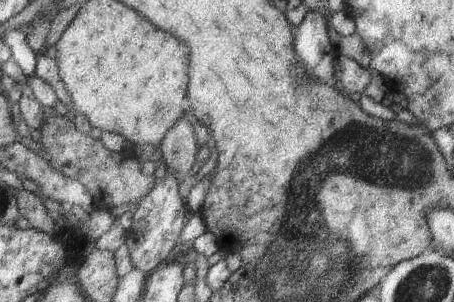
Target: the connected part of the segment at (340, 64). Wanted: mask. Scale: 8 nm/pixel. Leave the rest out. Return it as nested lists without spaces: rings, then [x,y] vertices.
[[[343,55],[336,58],[333,69],[336,80],[341,83],[347,94],[356,91],[364,93],[373,78],[371,68],[361,67],[357,61]]]

